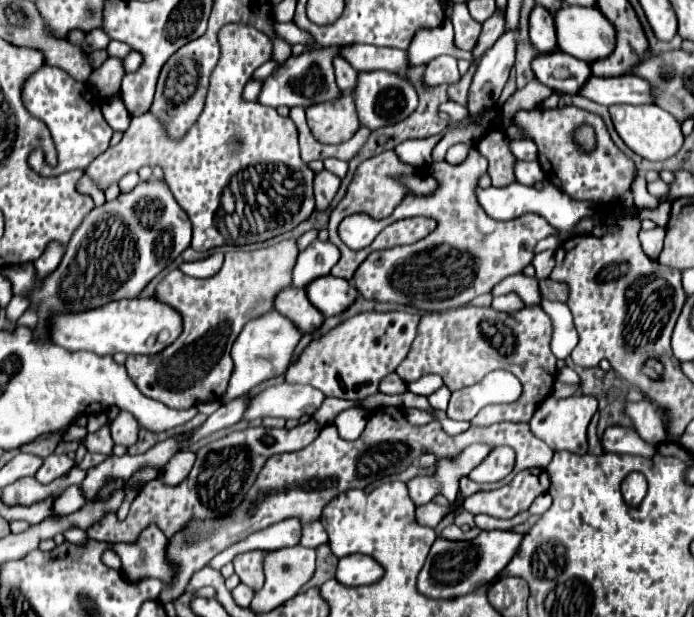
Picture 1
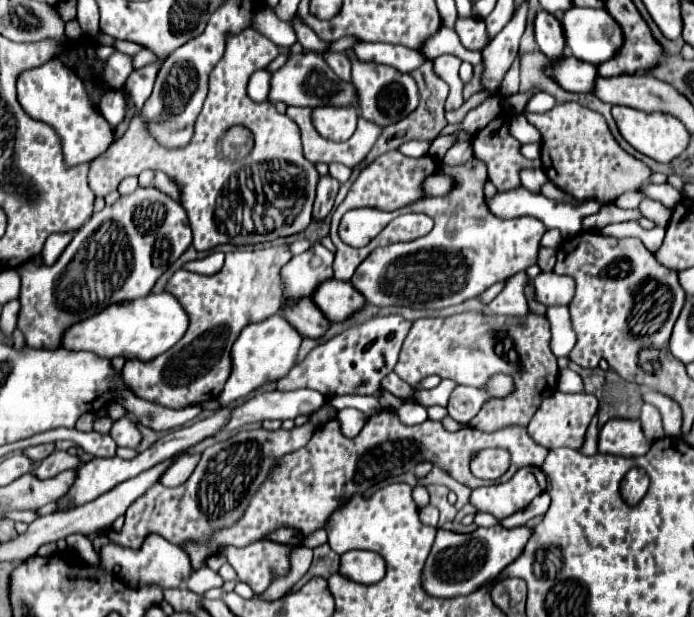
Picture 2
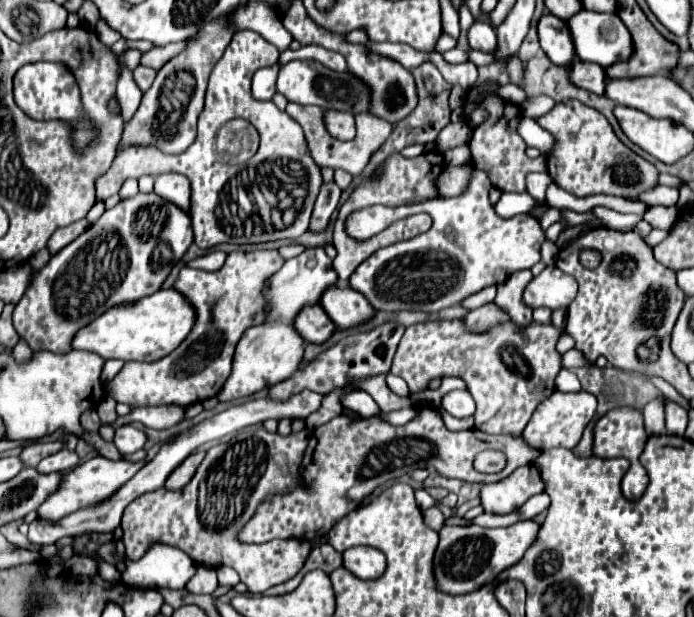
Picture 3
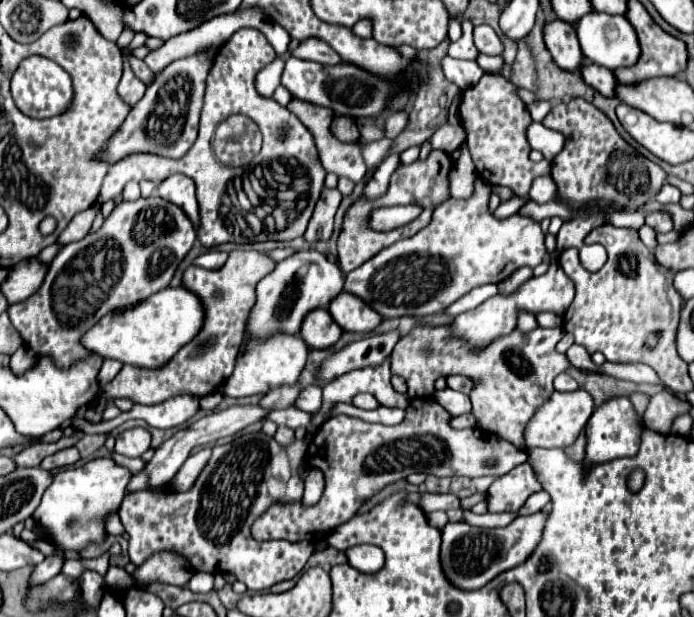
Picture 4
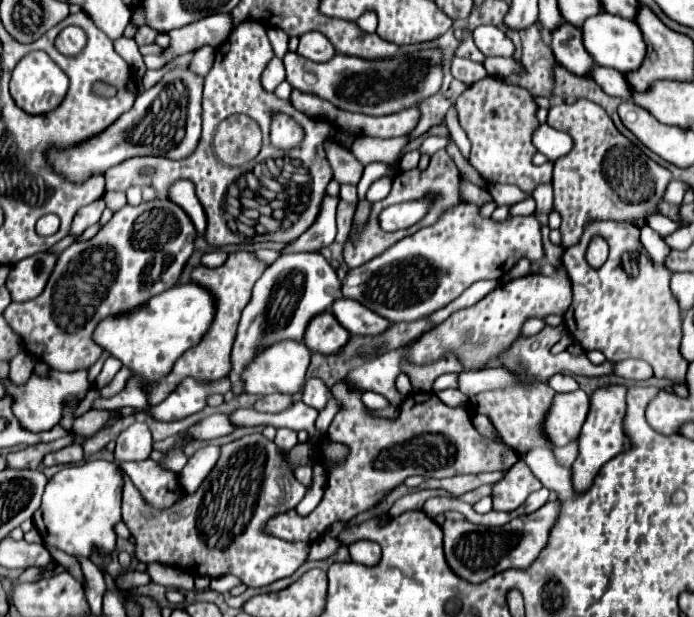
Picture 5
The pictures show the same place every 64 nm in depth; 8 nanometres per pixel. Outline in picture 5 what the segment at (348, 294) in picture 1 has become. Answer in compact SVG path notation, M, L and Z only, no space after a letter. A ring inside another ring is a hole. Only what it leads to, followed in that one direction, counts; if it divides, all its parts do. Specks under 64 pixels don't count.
M340 298L332 304L332 314L336 320L350 332L350 334L360 334L360 336L378 336L388 328L388 320L378 316L376 312L370 312L362 304Z

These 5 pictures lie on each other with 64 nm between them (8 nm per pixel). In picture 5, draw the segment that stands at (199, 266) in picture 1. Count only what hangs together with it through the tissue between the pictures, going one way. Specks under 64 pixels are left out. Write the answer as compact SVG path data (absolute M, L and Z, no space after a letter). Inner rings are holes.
M216 250L216 252L210 252L210 254L204 254L202 256L202 266L208 266L208 268L216 268L216 266L222 266L226 262L226 256L222 250Z

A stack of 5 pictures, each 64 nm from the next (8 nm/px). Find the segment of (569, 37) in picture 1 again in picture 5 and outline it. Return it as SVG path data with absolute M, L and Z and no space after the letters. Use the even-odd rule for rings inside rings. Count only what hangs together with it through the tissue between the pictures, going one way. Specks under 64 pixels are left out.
M606 12L590 16L582 24L582 36L584 36L586 52L592 54L592 60L598 66L616 68L618 72L632 72L632 70L640 68L640 64L646 56L646 44L644 44L640 28L632 20L624 20L620 16L612 16Z

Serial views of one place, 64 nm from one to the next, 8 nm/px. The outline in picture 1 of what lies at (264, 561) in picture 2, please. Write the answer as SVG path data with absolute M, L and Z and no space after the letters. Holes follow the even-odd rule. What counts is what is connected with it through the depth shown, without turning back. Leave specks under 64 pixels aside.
M248 552L234 558L236 574L244 584L248 584L252 590L260 590L264 584L264 572L262 572L262 560L266 552Z

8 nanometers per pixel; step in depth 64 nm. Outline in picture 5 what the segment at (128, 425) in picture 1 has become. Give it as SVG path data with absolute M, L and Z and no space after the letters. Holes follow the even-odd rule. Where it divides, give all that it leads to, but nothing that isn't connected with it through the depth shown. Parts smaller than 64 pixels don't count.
M134 422L130 428L120 432L116 438L116 462L124 460L144 460L152 452L152 434L146 424Z

